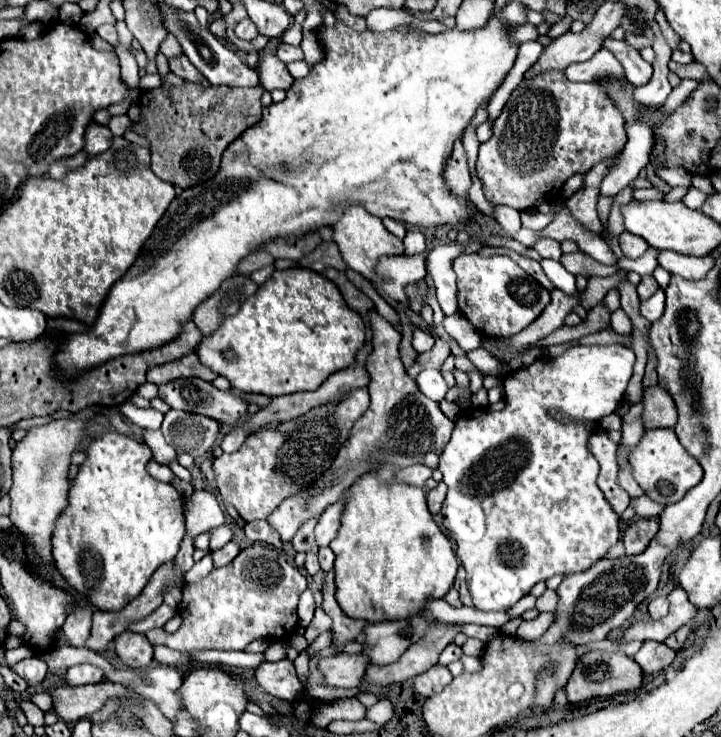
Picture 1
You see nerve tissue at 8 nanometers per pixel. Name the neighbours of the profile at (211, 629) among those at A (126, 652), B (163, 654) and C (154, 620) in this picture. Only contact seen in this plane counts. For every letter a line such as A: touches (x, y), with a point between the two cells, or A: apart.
A: touches (148, 639)
B: touches (168, 646)
C: touches (153, 628)

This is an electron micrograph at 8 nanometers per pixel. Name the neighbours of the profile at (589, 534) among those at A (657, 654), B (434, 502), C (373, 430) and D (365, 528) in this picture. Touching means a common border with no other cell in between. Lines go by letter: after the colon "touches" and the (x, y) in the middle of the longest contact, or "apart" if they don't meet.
A: apart
B: touches (446, 494)
C: touches (441, 453)
D: touches (456, 554)

